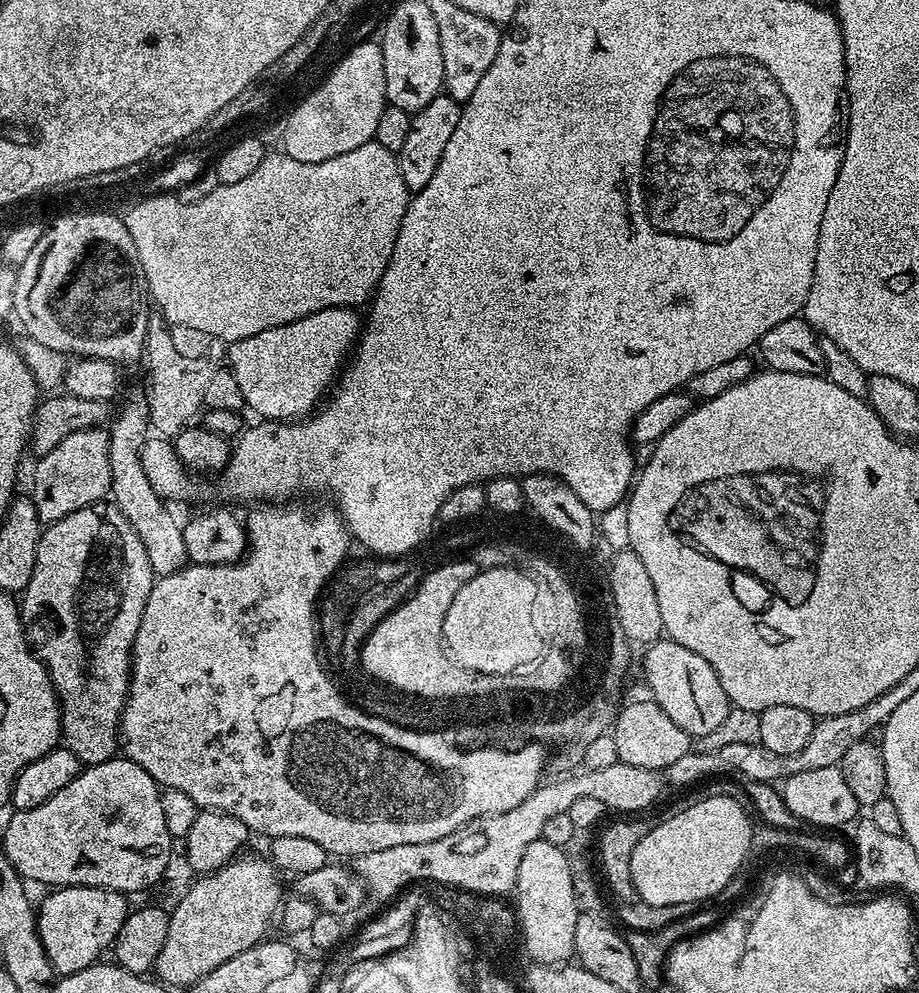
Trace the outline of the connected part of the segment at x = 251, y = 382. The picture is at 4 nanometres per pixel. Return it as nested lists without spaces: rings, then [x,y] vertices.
[[[355,307],[327,308],[320,310],[318,314],[298,318],[298,322],[267,328],[262,330],[262,334],[242,338],[237,344],[231,345],[227,349],[226,364],[232,369],[234,378],[238,378],[245,405],[249,409],[252,407],[257,412],[257,417],[266,420],[299,422],[305,416],[311,416],[325,399],[329,389],[335,385],[357,343],[362,331],[362,316],[356,312],[359,311]]]

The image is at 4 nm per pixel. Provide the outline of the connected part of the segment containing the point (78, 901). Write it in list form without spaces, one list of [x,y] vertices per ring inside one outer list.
[[[90,886],[56,888],[49,892],[52,893],[41,904],[38,904],[36,929],[40,931],[40,941],[50,958],[53,973],[69,976],[97,963],[103,957],[100,955],[115,944],[118,930],[122,930],[122,922],[130,911],[129,897],[123,892],[115,892],[109,888],[91,888]]]

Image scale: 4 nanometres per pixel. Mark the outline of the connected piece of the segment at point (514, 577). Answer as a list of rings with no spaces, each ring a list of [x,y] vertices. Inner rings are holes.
[[[517,567],[485,568],[458,591],[446,612],[444,642],[456,648],[464,664],[484,672],[505,672],[536,656],[537,638],[529,620],[529,604],[538,599],[538,584],[531,579],[527,571]]]

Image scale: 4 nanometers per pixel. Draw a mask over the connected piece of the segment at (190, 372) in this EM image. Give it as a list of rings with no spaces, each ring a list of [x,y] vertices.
[[[151,315],[147,324],[145,363],[148,362],[150,376],[150,392],[146,397],[149,411],[149,423],[153,431],[165,439],[175,439],[175,436],[187,427],[196,414],[203,409],[206,387],[206,366],[184,362],[182,356],[170,342],[171,337],[165,322],[157,316]]]

